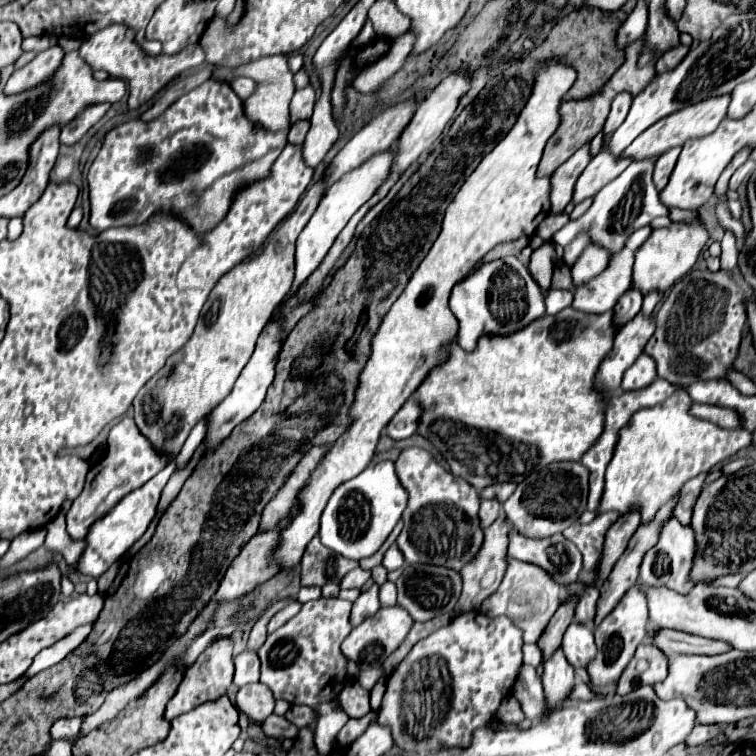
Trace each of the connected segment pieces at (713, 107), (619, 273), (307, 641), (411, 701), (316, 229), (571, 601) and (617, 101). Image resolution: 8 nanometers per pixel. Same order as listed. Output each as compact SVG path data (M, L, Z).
M729 95L711 97L711 99L705 99L705 101L699 101L697 105L689 105L689 107L685 107L685 109L679 109L677 113L671 113L669 117L663 117L661 121L657 121L657 125L651 125L647 131L643 131L643 133L621 153L621 157L631 157L631 159L639 161L639 159L645 159L645 157L661 155L661 153L669 151L671 147L679 147L679 145L683 145L687 139L695 139L695 137L703 137L703 135L713 133L713 131L717 129L717 125L725 119L729 101L731 101Z
M643 227L629 241L625 241L625 249L611 257L609 265L599 277L593 277L585 285L579 285L573 295L573 309L583 313L605 313L615 307L617 299L631 285L633 271L633 253L647 241L651 235L651 227Z
M317 599L301 607L301 611L289 619L283 627L267 635L267 641L259 649L261 659L261 683L267 685L275 699L283 699L289 705L309 705L317 715L315 745L319 753L329 755L331 745L347 723L347 713L341 709L339 693L349 681L347 659L341 653L343 639L351 633L351 601L345 599Z
M479 611L457 615L447 627L421 639L387 677L377 723L389 727L393 743L409 755L425 755L439 747L469 747L473 733L495 719L501 701L511 693L523 665L521 647L521 629L507 617L485 617Z
M393 147L385 153L377 153L373 155L369 161L365 161L361 167L345 173L339 181L335 181L327 193L323 195L319 207L315 209L313 217L309 219L309 223L305 225L305 229L301 231L299 239L297 239L297 255L295 255L295 278L291 289L284 297L283 301L295 294L298 288L303 285L303 281L321 265L323 257L327 255L327 251L331 249L333 241L337 239L337 235L343 231L343 227L349 223L349 219L353 217L353 213L357 213L357 209L369 201L369 197L373 195L373 189L377 189L377 185L381 185L381 181L385 181L385 177L389 177L389 165L393 163Z
M569 597L565 599L565 603L561 603L561 607L557 609L557 613L553 615L553 619L549 621L547 629L543 631L541 639L539 639L539 647L543 651L543 657L547 659L549 655L553 655L553 651L561 645L561 637L569 625L569 621L573 621L575 615L575 605L577 605L577 597Z
M617 93L613 103L611 103L611 113L609 113L609 119L603 127L603 147L607 145L611 133L617 129L617 125L621 125L621 121L625 121L627 113L629 113L629 107L631 107L631 95L629 93Z

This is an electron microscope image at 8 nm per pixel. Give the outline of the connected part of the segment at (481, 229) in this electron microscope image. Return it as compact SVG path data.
M557 59L543 61L537 67L535 85L531 97L517 117L517 123L497 147L483 157L479 167L469 175L463 187L449 203L443 219L441 233L417 271L411 275L405 291L393 303L385 315L377 335L373 337L373 353L359 377L355 403L351 417L355 423L345 431L341 439L327 445L327 455L319 467L311 473L307 485L299 491L303 509L293 519L291 527L281 535L281 549L273 553L273 559L287 571L295 567L307 543L319 531L319 517L333 495L333 489L347 479L357 477L373 459L375 445L385 425L395 417L403 403L419 389L421 381L449 359L451 341L457 335L457 319L449 311L449 295L455 283L467 277L475 263L485 257L495 245L515 241L521 235L533 235L539 223L549 213L549 177L537 179L535 171L541 161L543 149L549 137L559 125L559 105L563 95L575 83L577 73L573 67L559 63Z

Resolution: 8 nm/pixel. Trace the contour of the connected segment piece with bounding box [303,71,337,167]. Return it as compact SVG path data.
M319 71L319 75L323 83L323 93L315 105L311 129L303 143L303 159L311 167L317 167L331 149L331 145L337 141L337 125L331 117L331 97L329 97L335 81L335 71Z

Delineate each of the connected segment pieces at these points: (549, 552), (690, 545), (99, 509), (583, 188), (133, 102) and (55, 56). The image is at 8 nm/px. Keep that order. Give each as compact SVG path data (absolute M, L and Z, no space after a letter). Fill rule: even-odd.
M515 529L509 533L509 555L519 561L531 561L545 569L557 585L565 587L579 579L581 553L561 533L547 539L527 539Z
M675 517L667 521L667 525L661 529L659 543L647 551L643 563L641 563L641 573L639 579L647 587L667 587L671 591L677 591L681 595L691 593L695 587L695 581L691 581L689 573L693 569L693 553L695 553L695 533L691 527L681 525Z
M131 417L121 419L107 437L107 449L97 461L89 473L87 473L87 483L81 495L73 501L69 513L67 513L67 533L75 541L83 541L89 533L89 527L105 517L127 493L139 489L143 483L147 483L151 477L155 477L165 465L169 463L169 457L161 457L153 445L149 445L147 437L137 429L135 421Z
M601 151L597 157L591 159L591 163L581 173L581 177L575 185L573 203L577 205L589 197L595 197L609 181L613 181L617 175L621 175L623 169L627 169L629 165L631 165L631 161L625 161L625 159L613 157L607 151Z
M109 25L101 31L97 31L93 37L87 37L83 45L79 47L81 57L93 67L103 69L111 77L127 79L129 83L129 109L137 109L143 103L147 103L159 89L163 89L173 77L177 77L181 71L194 68L205 60L205 53L201 49L201 43L187 45L177 55L157 55L149 57L135 41L135 33L129 27L123 25Z
M53 45L47 51L37 53L37 57L31 63L13 71L13 75L5 85L5 93L19 93L19 91L27 91L31 87L41 85L41 81L49 79L49 75L57 71L63 55L65 51L59 45Z

